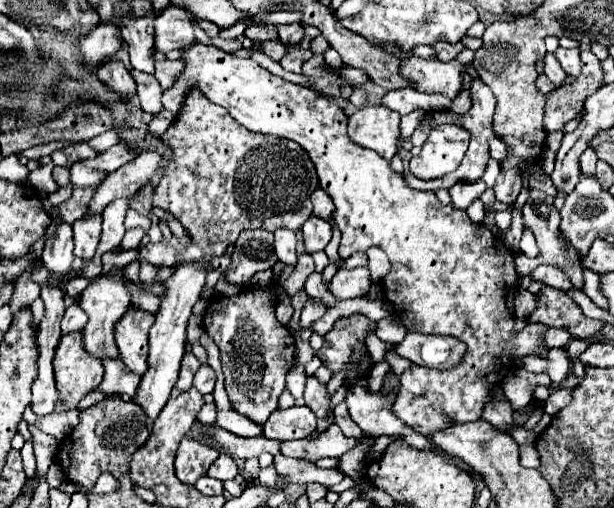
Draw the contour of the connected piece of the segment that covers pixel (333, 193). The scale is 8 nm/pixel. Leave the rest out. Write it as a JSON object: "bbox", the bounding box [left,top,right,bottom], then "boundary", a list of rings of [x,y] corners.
{"bbox":[162,43,550,437],"boundary":[[[194,43],[186,51],[182,51],[180,59],[184,61],[182,73],[172,87],[162,91],[164,109],[182,109],[186,93],[198,87],[202,95],[206,95],[206,99],[224,107],[246,129],[254,133],[278,135],[300,143],[308,151],[316,167],[322,189],[326,189],[334,201],[334,219],[338,229],[342,231],[342,241],[338,249],[340,259],[348,259],[356,251],[368,251],[374,245],[380,247],[390,259],[390,273],[382,279],[382,289],[388,303],[392,305],[394,315],[398,315],[406,331],[422,335],[450,335],[468,347],[458,367],[438,371],[412,363],[412,367],[400,375],[400,391],[392,409],[406,425],[428,437],[430,433],[444,429],[448,423],[476,421],[482,417],[482,405],[490,401],[490,393],[496,393],[496,389],[502,393],[504,379],[510,371],[514,371],[518,359],[524,359],[528,355],[546,357],[550,353],[550,347],[546,347],[544,343],[544,333],[548,331],[548,327],[526,323],[522,331],[514,331],[516,317],[512,299],[518,289],[518,273],[512,251],[494,241],[494,249],[484,253],[482,257],[480,225],[470,221],[466,211],[458,211],[452,205],[442,205],[432,191],[414,191],[406,187],[404,177],[396,175],[390,169],[390,163],[386,163],[378,153],[352,143],[346,135],[348,119],[336,103],[328,101],[314,89],[284,81],[268,73],[252,59],[234,57],[232,53],[226,53],[224,49],[214,45]]]}

